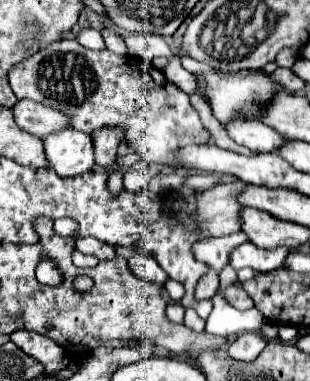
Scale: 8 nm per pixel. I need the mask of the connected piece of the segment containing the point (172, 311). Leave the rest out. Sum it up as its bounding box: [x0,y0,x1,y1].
[166,303,184,323]

